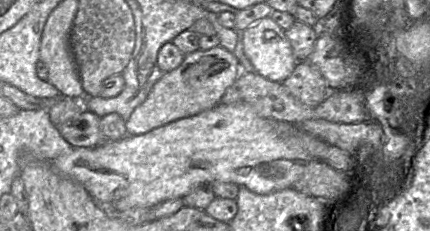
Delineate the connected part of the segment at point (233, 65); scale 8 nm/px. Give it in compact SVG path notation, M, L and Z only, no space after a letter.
M221 45L186 54L181 65L163 73L145 101L134 109L126 121L127 134L144 134L154 128L214 108L220 103L226 89L240 74L241 66L238 59L233 52Z

